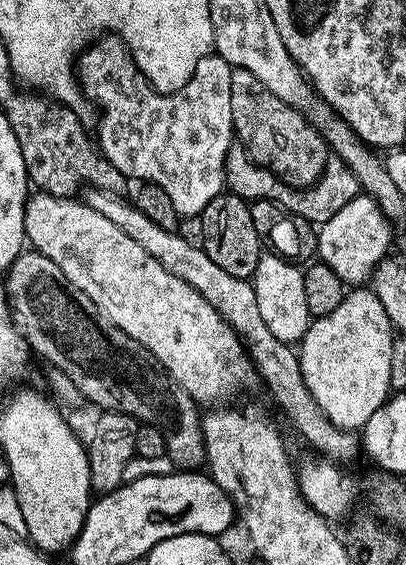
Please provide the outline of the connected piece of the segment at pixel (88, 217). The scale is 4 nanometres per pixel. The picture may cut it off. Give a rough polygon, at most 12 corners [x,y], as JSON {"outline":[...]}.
{"outline":[[35,192],[26,241],[196,403],[257,382],[197,288],[81,200]]}

